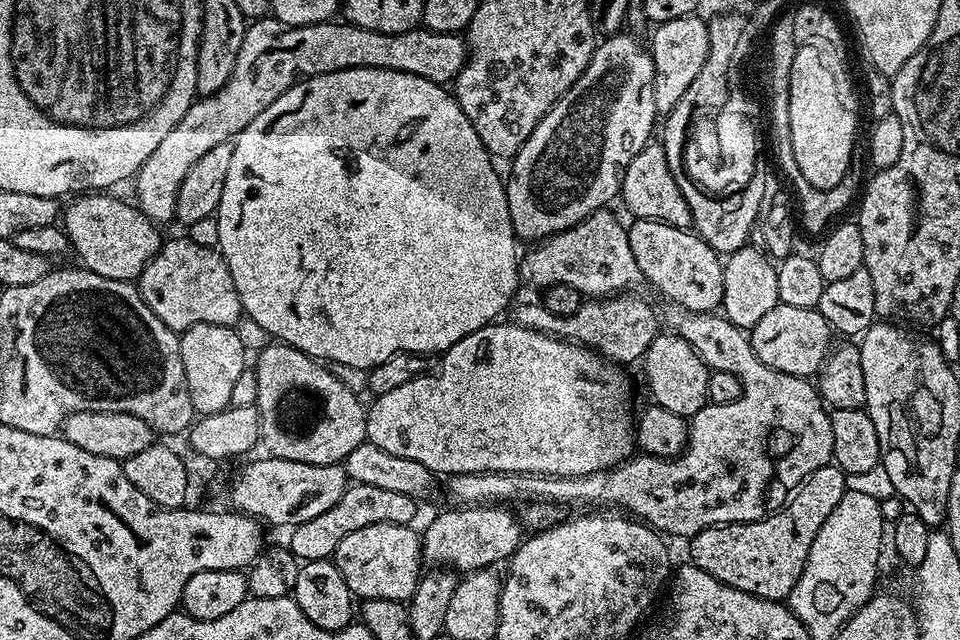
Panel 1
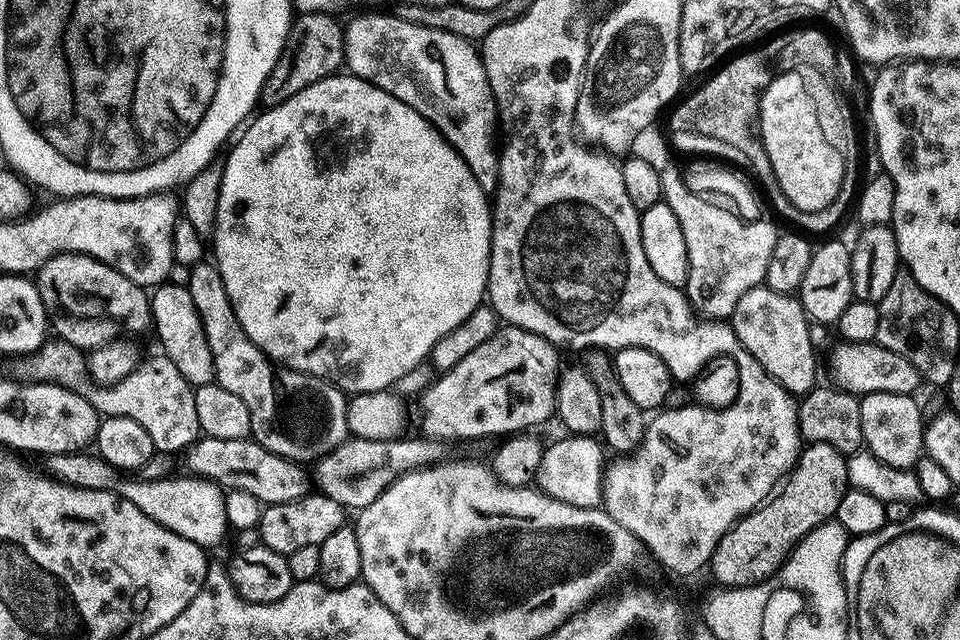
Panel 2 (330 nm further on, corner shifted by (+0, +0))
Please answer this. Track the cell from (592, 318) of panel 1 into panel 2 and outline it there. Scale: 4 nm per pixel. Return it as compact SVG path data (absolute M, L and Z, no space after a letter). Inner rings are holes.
M511 326L497 327L496 333L471 354L466 354L458 366L437 375L422 393L424 400L424 430L433 440L476 440L482 436L508 438L513 434L527 433L535 424L544 424L557 415L556 396L562 376L557 345L533 332Z

